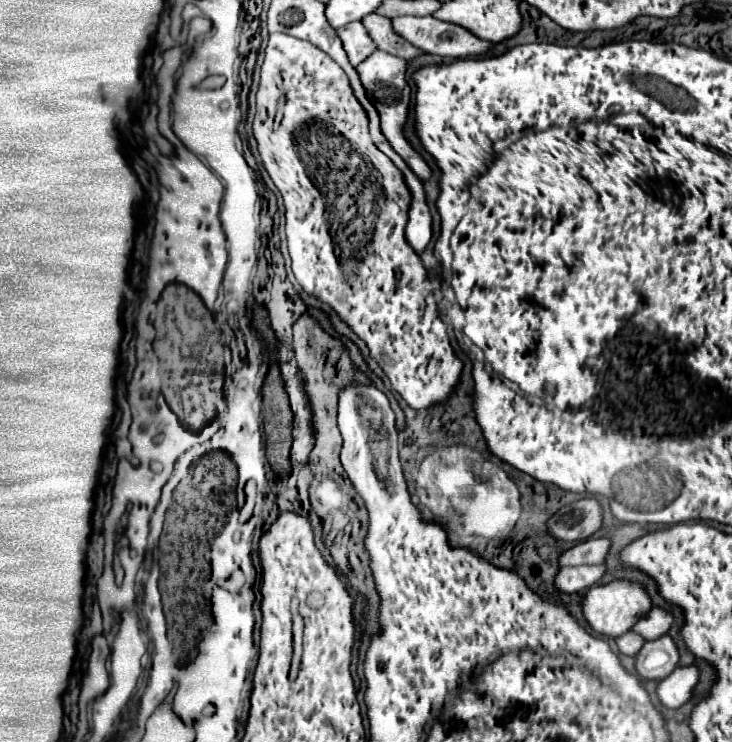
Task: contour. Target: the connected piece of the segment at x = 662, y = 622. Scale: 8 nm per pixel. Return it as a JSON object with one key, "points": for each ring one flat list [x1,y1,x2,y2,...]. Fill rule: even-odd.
{"points":[[652,608,630,630,640,634,644,640,656,640,664,636,670,626,672,626,672,614,662,608]]}

